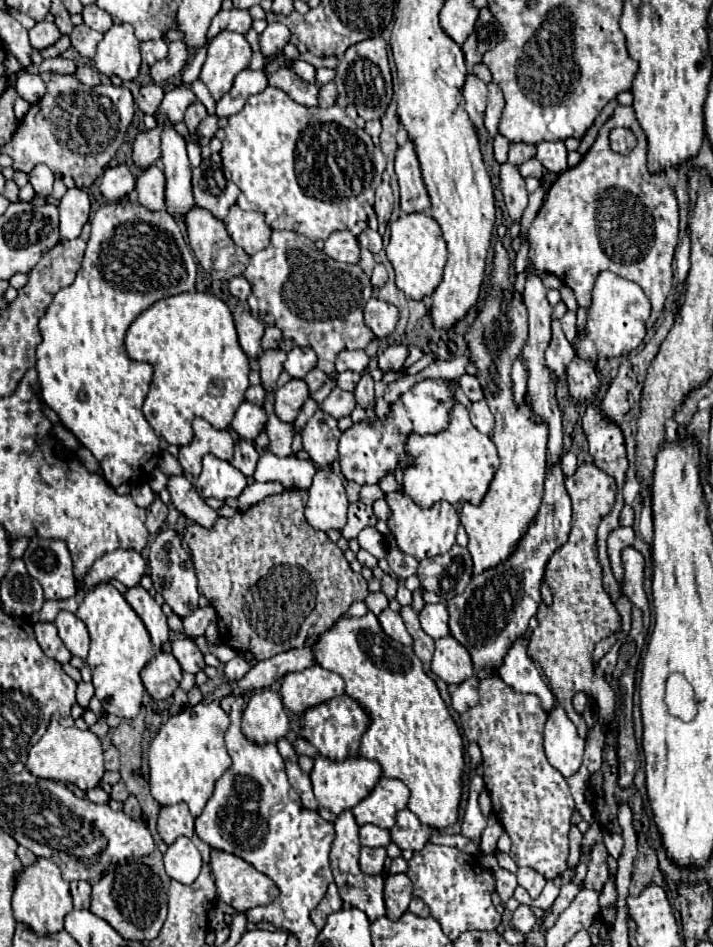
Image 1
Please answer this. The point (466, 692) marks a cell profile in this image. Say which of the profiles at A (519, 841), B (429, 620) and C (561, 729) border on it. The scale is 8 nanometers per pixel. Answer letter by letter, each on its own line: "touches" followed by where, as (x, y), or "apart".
A: touches (477, 700)
B: apart
C: apart

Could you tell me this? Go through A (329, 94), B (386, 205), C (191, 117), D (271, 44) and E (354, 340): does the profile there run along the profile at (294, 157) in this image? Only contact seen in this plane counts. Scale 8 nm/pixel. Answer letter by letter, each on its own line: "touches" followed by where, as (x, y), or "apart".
A: touches (327, 106)
B: touches (378, 186)
C: apart
D: apart
E: touches (296, 232)

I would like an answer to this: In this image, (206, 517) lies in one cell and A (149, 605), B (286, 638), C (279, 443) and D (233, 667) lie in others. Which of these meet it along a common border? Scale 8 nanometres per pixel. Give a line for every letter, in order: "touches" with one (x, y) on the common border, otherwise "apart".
A: apart
B: touches (204, 526)
C: apart
D: apart

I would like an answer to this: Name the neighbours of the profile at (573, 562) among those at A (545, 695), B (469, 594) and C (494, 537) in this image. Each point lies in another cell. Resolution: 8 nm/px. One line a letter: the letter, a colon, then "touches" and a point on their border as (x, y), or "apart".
A: touches (528, 645)
B: touches (569, 530)
C: apart

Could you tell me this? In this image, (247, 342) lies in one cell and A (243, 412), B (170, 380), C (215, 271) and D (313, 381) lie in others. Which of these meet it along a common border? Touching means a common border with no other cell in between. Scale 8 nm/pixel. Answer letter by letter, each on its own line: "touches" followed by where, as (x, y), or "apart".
A: apart
B: touches (238, 339)
C: apart
D: apart

